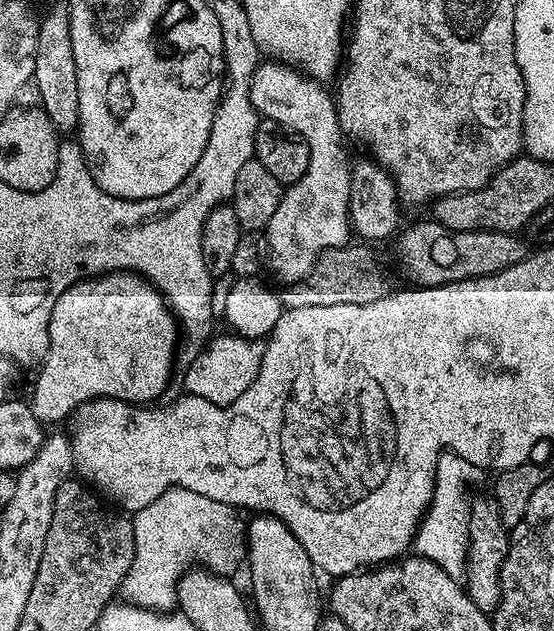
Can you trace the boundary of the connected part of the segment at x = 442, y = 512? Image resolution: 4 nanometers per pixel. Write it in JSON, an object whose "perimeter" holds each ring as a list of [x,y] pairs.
{"perimeter":[[[444,453],[439,456],[435,470],[435,495],[419,530],[415,532],[414,550],[422,558],[431,559],[445,573],[454,577],[464,574],[467,566],[467,534],[469,533],[469,513],[471,512],[468,500],[463,500],[463,482],[469,483],[475,477],[476,464],[465,461],[465,457],[454,453]]]}

